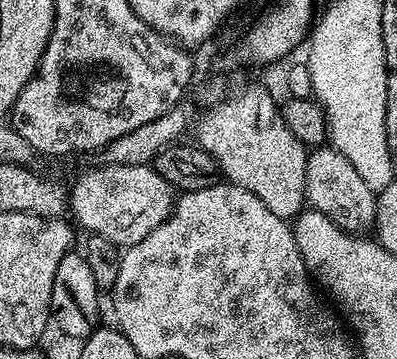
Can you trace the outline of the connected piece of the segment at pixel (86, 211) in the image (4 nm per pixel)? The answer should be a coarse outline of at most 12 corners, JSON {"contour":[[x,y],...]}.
{"contour":[[152,166],[85,171],[67,207],[89,235],[122,249],[173,211]]}

